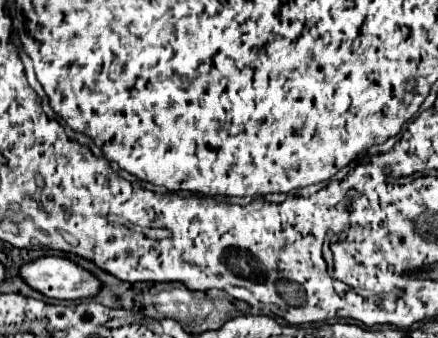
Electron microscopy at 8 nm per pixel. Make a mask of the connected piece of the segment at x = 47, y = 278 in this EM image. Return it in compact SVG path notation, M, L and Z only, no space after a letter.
M40 257L20 267L20 277L50 299L86 299L100 291L100 281L64 257Z

